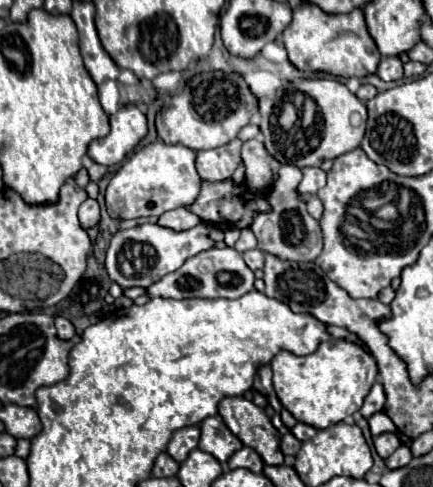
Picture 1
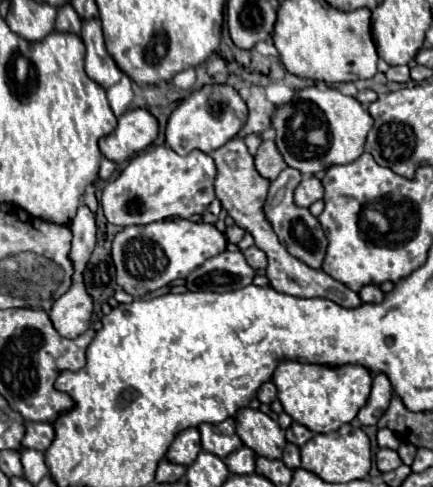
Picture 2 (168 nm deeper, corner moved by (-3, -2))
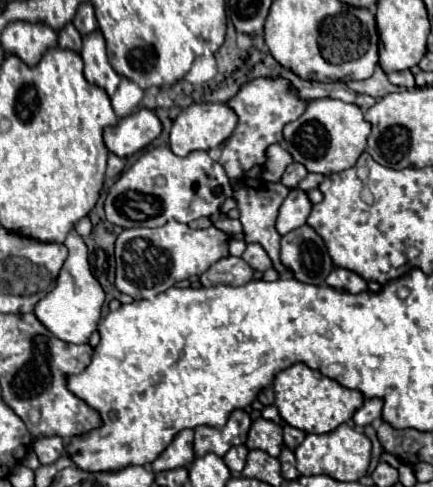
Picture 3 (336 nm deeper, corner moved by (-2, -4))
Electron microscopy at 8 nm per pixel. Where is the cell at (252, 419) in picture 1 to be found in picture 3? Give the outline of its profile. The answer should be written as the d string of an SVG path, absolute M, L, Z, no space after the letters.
M259 417L259 419L255 419L251 423L245 445L249 449L261 449L261 451L269 453L271 457L279 457L279 453L283 449L281 427L277 423L273 423L273 421L267 421L267 419Z

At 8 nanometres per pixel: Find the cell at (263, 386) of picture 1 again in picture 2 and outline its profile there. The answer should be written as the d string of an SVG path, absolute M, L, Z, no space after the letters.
M268 381L258 389L258 401L260 403L272 403L274 399L276 399L276 385L272 381Z

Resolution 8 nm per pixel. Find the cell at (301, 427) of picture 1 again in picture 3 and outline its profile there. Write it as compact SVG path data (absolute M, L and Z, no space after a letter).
M285 425L285 427L283 427L283 441L285 441L285 445L287 445L291 451L293 451L297 445L301 445L303 439L305 439L305 433L303 433L301 429L295 429L295 427L291 427L291 425Z

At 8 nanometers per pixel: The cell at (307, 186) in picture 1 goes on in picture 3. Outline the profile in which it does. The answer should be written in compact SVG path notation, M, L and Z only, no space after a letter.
M291 189L287 199L283 201L283 205L279 209L277 231L283 235L283 233L289 233L291 229L305 225L309 213L311 213L311 207L313 207L313 203L311 203L307 191Z

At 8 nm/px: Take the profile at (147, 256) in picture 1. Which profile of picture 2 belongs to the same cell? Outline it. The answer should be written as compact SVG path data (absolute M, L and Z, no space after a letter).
M188 219L156 221L150 225L124 227L112 245L118 285L134 299L166 287L176 279L186 279L188 273L200 267L206 259L226 251L226 237L210 223L194 223Z

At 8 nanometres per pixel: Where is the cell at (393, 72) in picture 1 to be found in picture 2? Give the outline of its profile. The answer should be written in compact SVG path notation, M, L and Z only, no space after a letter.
M402 65L402 67L390 67L390 69L386 71L386 77L388 77L390 81L408 83L408 81L410 81L410 69L408 69L406 65Z

